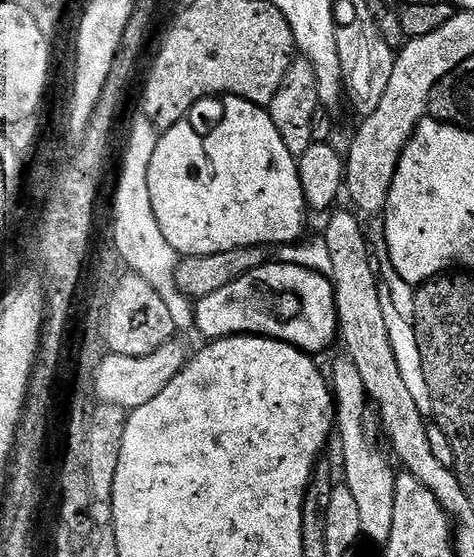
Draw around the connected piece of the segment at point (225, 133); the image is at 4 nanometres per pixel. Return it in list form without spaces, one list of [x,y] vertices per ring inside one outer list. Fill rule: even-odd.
[[[228,96],[223,102],[224,115],[205,138],[191,126],[191,121],[179,122],[157,137],[154,157],[150,159],[148,183],[154,216],[167,243],[185,258],[214,256],[214,252],[230,252],[230,248],[243,246],[279,248],[300,241],[305,233],[300,167],[282,136],[278,136],[271,113],[244,98]]]

